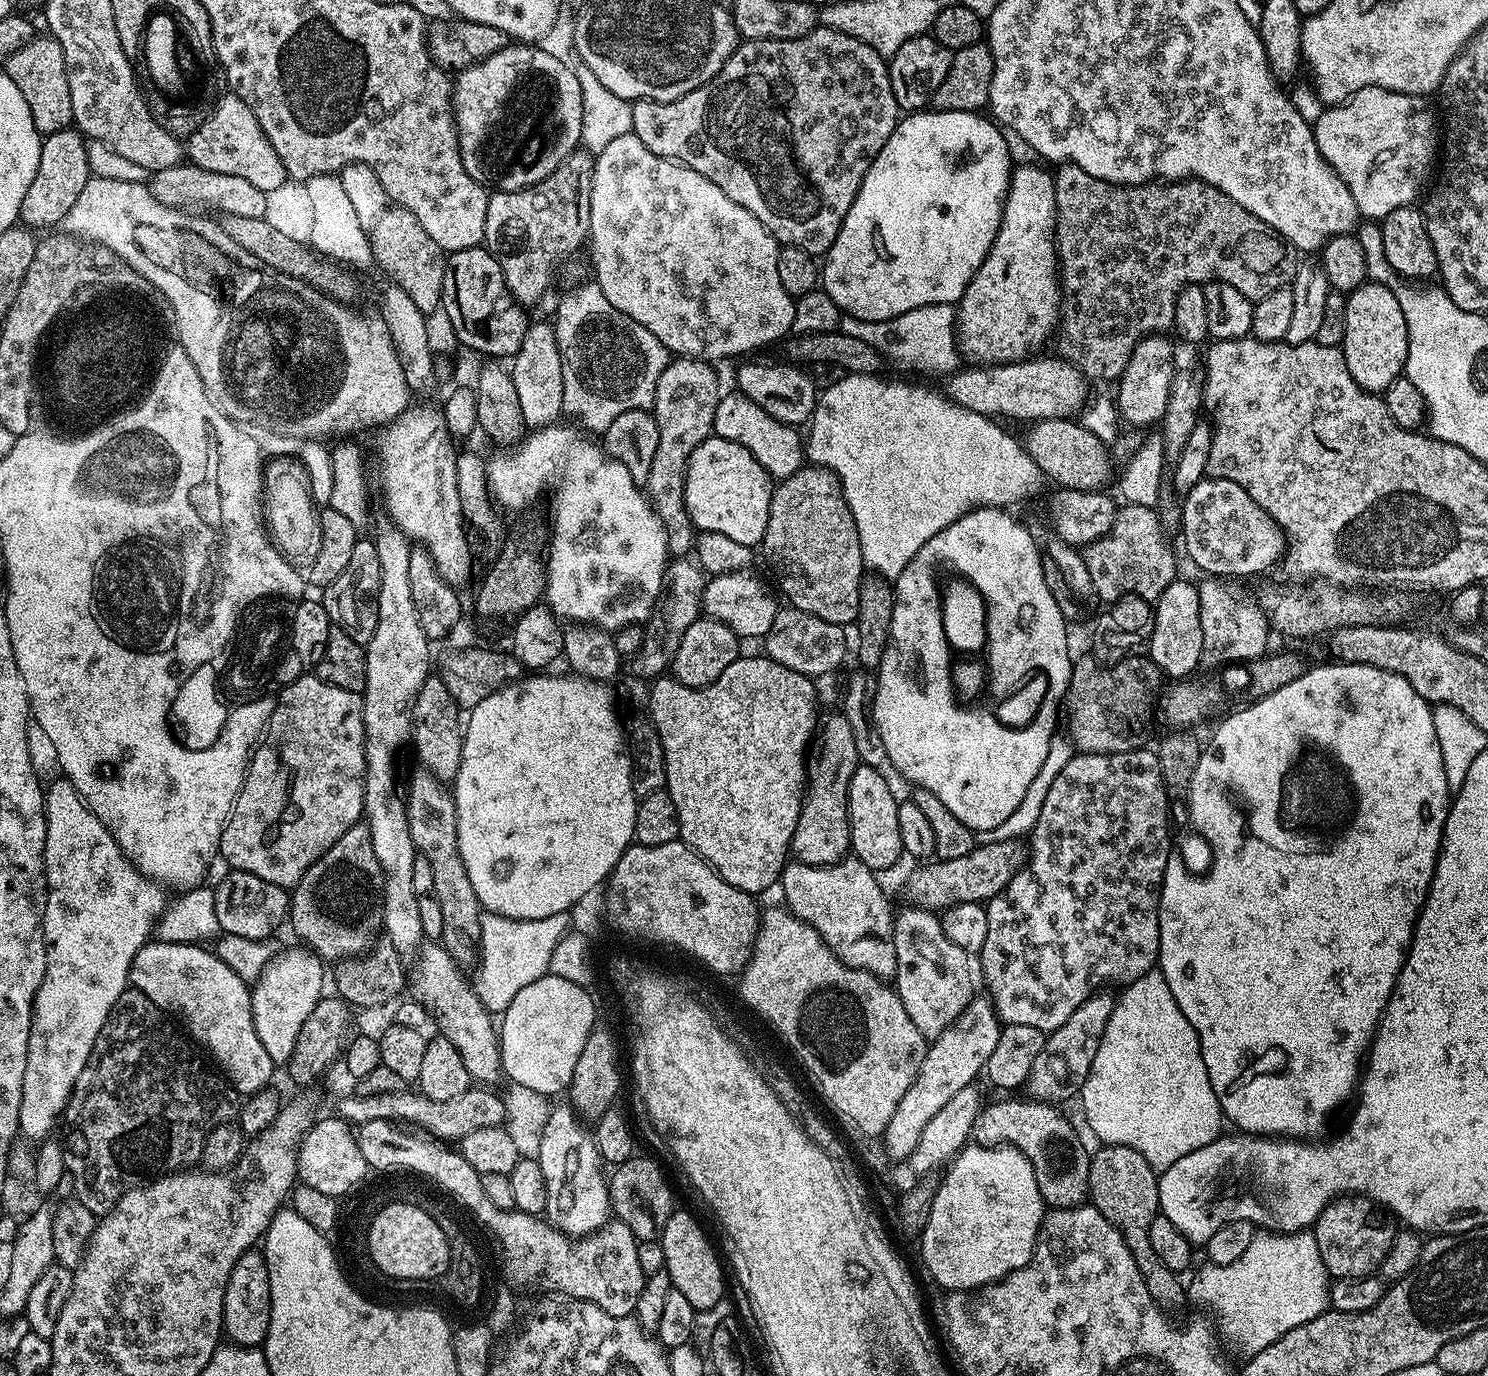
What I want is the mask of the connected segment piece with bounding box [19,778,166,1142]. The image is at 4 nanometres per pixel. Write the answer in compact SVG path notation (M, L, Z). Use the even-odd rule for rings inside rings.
M59 778L52 785L47 785L44 793L44 817L46 818L46 846L44 847L44 873L48 879L48 901L44 907L44 946L48 950L46 958L46 970L42 978L42 986L36 991L36 1007L32 1013L32 1025L30 1026L30 1042L28 1043L28 1054L26 1056L26 1074L22 1074L22 1106L20 1107L20 1130L19 1135L24 1136L25 1141L36 1140L43 1142L53 1135L56 1123L61 1123L65 1115L68 1100L72 1097L74 1086L78 1082L78 1074L88 1067L88 1059L92 1053L94 1042L100 1036L102 1026L108 1021L108 1015L112 1013L114 1002L129 987L130 966L134 962L134 954L142 950L142 946L153 939L156 926L160 922L166 909L164 900L165 889L157 881L143 876L141 872L132 865L127 854L120 849L118 842L110 834L108 827L89 810L84 799L78 794L78 790L67 778Z

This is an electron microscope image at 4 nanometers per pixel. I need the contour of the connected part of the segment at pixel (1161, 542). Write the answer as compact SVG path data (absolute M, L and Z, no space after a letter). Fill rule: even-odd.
M1124 504L1116 513L1111 532L1083 549L1086 570L1090 570L1095 595L1100 595L1104 602L1115 602L1124 596L1140 596L1144 600L1154 602L1160 597L1162 590L1166 590L1166 586L1170 586L1170 582L1177 579L1176 552L1164 533L1164 524L1158 513L1156 508Z

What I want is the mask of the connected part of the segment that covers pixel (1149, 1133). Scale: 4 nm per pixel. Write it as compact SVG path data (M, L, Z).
M1153 970L1125 988L1128 989L1124 993L1119 993L1098 1054L1094 1056L1094 1066L1090 1066L1090 1074L1078 1093L1078 1101L1084 1107L1089 1130L1100 1139L1101 1145L1130 1146L1138 1150L1152 1168L1163 1170L1174 1166L1178 1158L1186 1158L1186 1154L1214 1142L1221 1135L1220 1123L1225 1123L1226 1117L1220 1111L1214 1086L1210 1086L1198 1034L1186 1014L1182 1014L1178 1002L1174 1002L1170 982L1166 982L1159 970Z

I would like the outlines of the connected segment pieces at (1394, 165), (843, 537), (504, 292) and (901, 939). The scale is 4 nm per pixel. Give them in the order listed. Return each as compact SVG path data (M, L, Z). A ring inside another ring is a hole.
M1370 86L1358 90L1355 96L1348 97L1342 104L1325 107L1324 112L1314 121L1318 150L1336 171L1338 178L1346 182L1350 194L1354 194L1354 202L1361 217L1372 222L1383 221L1394 210L1415 205L1420 187L1429 183L1428 175L1432 167L1434 172L1438 164L1438 116L1432 113L1428 102L1422 96Z
M805 466L800 468L794 474L790 474L787 478L779 481L772 489L772 501L770 502L770 514L768 515L768 525L764 531L762 541L762 549L764 548L764 556L768 559L768 564L772 567L772 572L776 575L776 580L780 583L780 588L784 591L784 596L791 607L802 610L806 614L814 614L814 618L822 618L831 624L848 626L855 621L858 614L858 606L860 605L860 586L866 576L864 559L862 558L862 546L858 542L858 526L854 526L854 516L850 514L850 506L844 497L844 491L838 479L829 468L819 466Z
M467 248L457 252L449 252L444 266L444 290L442 307L450 314L451 325L457 334L459 343L472 352L481 352L484 358L511 358L522 346L522 338L530 323L525 309L517 304L515 298L508 293L506 282L502 278L502 270L498 262L488 253L487 248Z
M923 906L906 908L893 919L894 954L896 974L894 987L900 995L910 1022L918 1026L925 1038L935 1038L942 1034L970 1006L978 994L976 988L982 984L982 969L979 955L954 946L942 930L941 917Z

